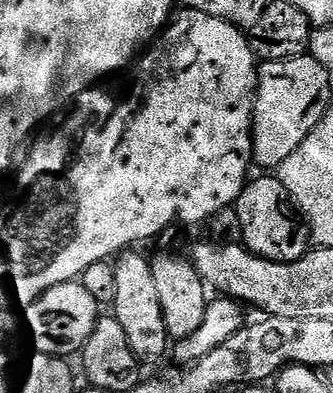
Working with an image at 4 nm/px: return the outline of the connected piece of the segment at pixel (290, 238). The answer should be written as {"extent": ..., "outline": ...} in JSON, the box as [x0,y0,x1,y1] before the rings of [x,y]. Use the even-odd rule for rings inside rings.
{"extent":[235,174,311,264],"outline":[[[273,174],[261,175],[265,176],[258,180],[250,179],[246,183],[235,205],[237,224],[241,227],[240,239],[244,247],[257,256],[284,264],[295,262],[310,251],[311,233],[281,179]]]}

